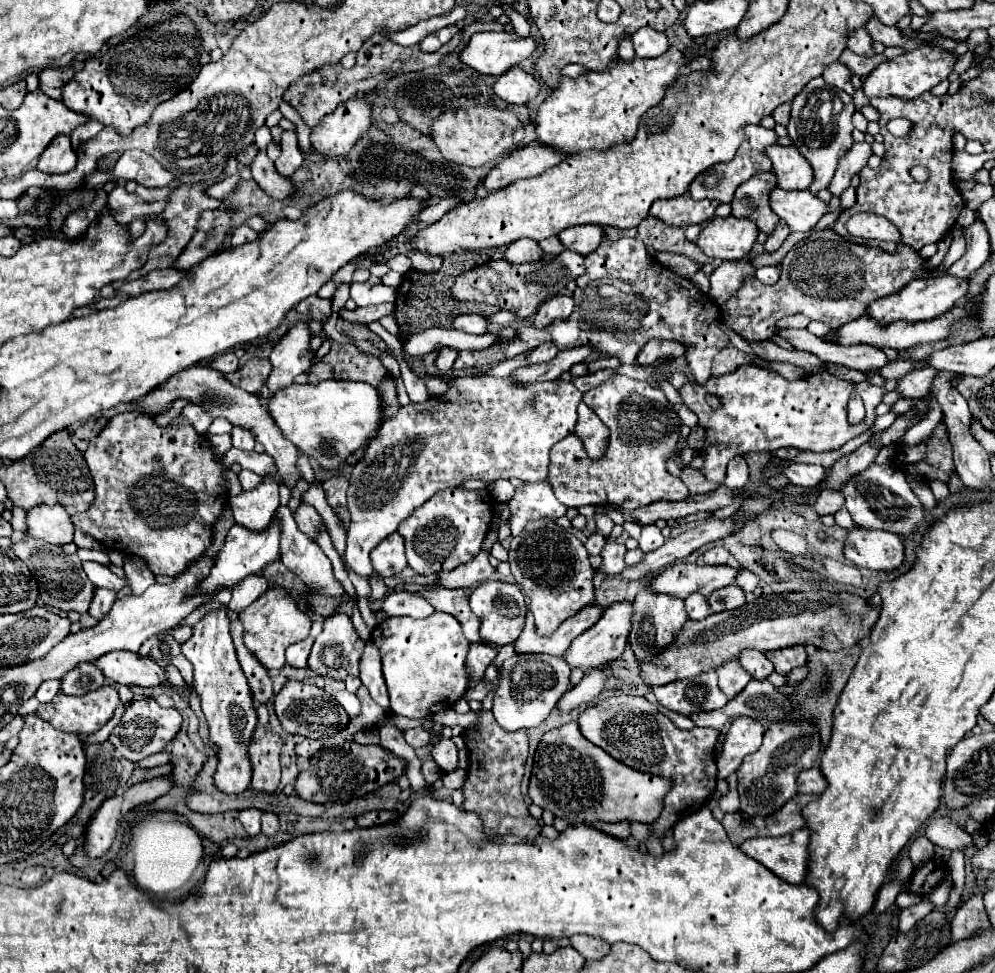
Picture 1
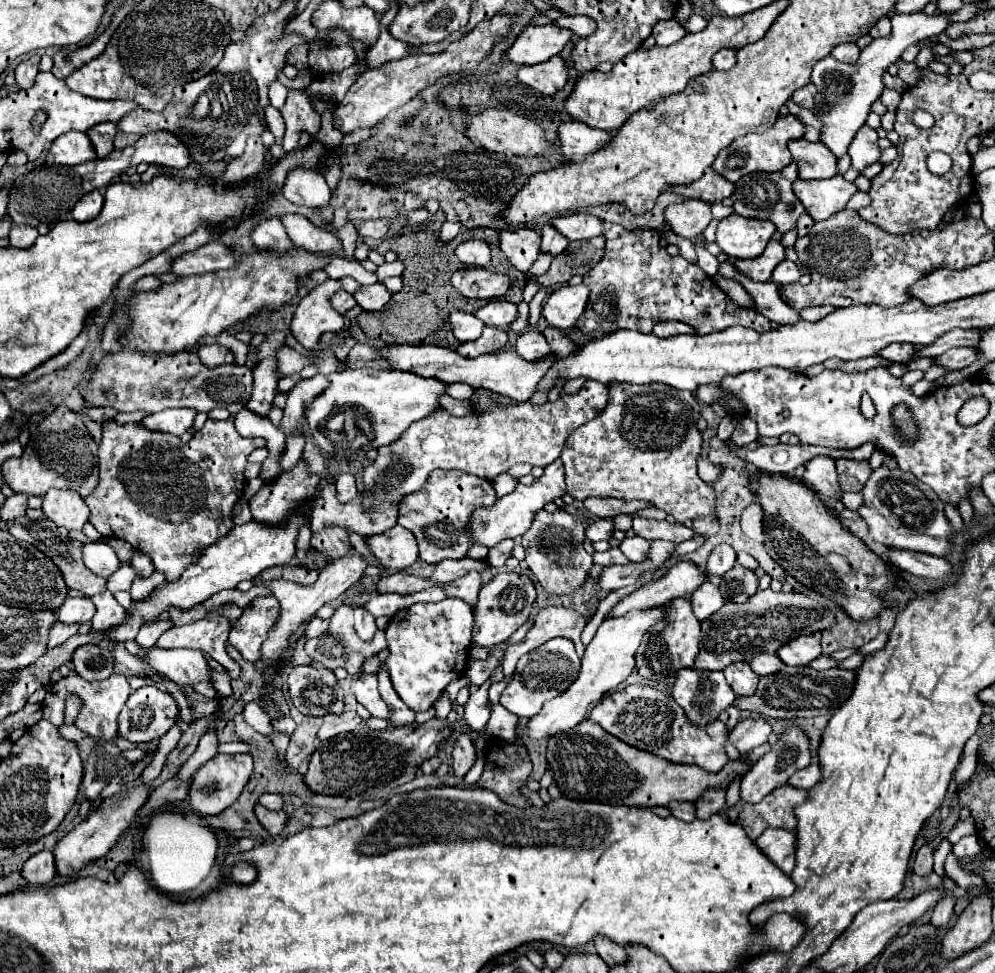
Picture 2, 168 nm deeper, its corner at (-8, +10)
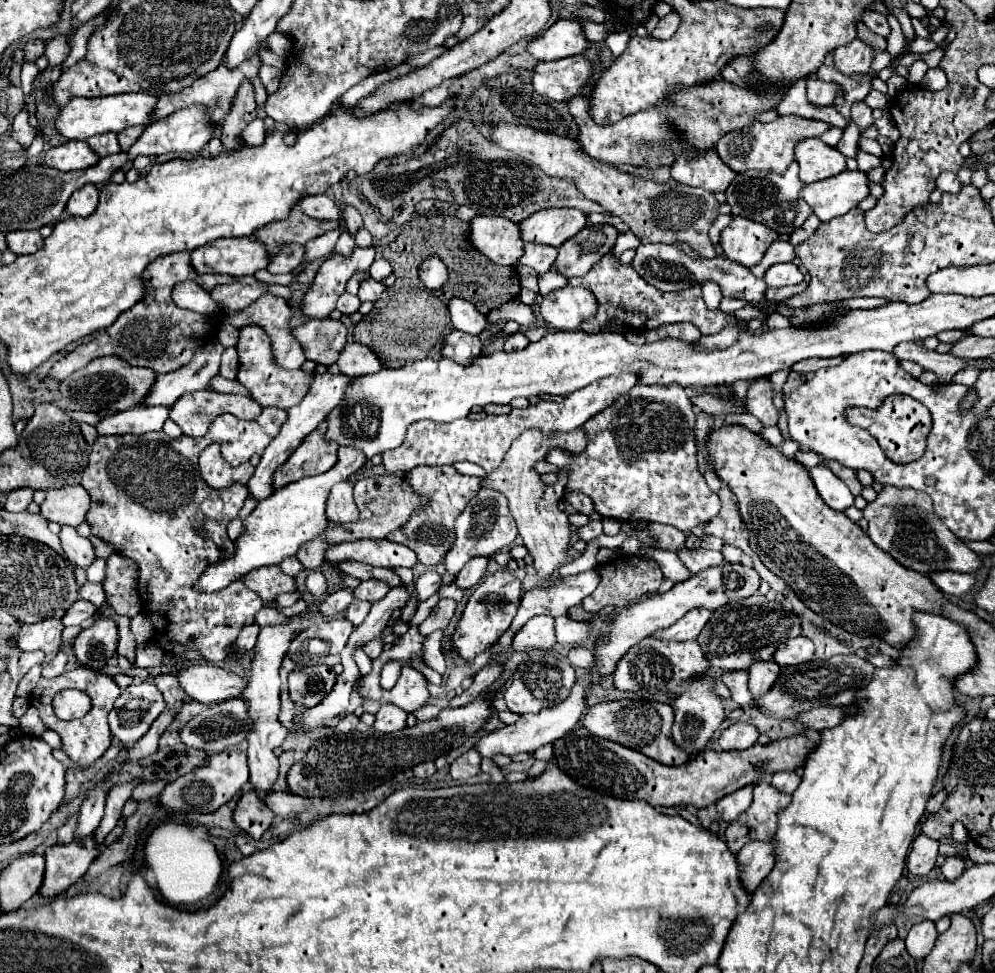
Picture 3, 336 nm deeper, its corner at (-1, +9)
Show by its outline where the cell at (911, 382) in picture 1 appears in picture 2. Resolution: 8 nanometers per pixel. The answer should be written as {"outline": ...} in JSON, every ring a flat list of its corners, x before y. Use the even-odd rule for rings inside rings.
{"outline":[[957,347,953,351,945,351,945,355,939,355,933,365,939,365,949,371,965,369,977,359,977,349,975,347]]}

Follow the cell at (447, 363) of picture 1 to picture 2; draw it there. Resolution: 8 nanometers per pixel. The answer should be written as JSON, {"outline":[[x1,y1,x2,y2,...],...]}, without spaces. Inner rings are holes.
{"outline":[[453,311,449,315,449,321,451,321,451,331,459,343,475,341,485,327,475,315,463,313,463,311]]}

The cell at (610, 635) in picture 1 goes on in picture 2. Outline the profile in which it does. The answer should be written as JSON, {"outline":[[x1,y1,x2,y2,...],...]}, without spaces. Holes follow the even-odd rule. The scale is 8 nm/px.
{"outline":[[677,561,657,581,649,581,639,589,635,589,633,593,625,595,607,613,607,619,623,617,635,609,647,611,647,609,663,607,669,603,669,599,675,599,675,597,689,597,701,583,705,583,705,579,709,579,709,575,703,569,699,569,697,563]]}

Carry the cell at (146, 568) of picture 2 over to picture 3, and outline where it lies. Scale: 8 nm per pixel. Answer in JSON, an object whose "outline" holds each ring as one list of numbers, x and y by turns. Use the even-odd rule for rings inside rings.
{"outline":[[112,554,106,558,106,578,102,586,106,590,106,602,118,616,134,618,140,612,140,600,134,596,134,584,138,580,138,566,124,556]]}

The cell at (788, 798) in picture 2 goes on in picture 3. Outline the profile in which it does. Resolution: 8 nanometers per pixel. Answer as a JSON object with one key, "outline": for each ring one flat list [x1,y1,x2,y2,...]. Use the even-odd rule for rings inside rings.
{"outline":[[758,782,752,792,752,804,734,824,726,826,726,844,736,854,750,840,772,840,776,832,776,814,790,804,792,796,778,792,770,782]]}

